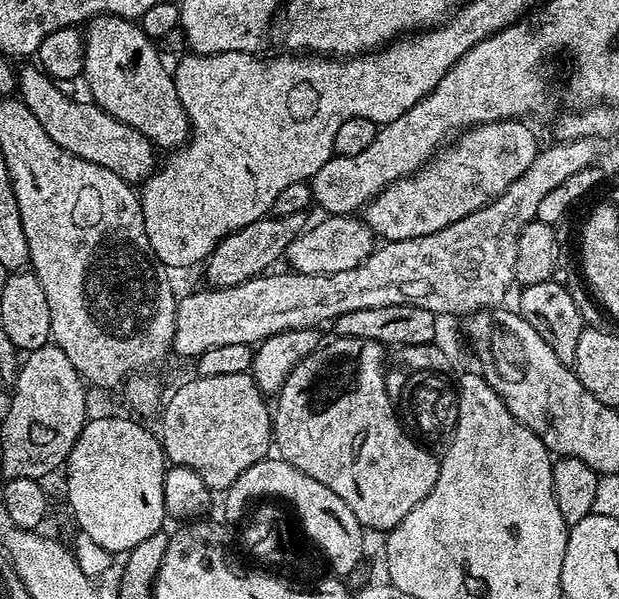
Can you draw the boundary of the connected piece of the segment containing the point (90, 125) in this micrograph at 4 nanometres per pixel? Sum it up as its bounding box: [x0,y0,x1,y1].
[16,66,156,186]

